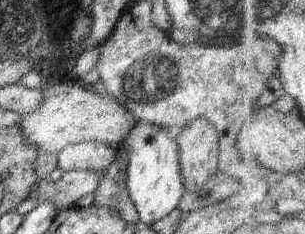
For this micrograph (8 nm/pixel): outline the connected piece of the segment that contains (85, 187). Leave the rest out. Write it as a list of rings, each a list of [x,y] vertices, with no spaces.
[[[72,170],[64,172],[58,181],[42,180],[36,189],[36,198],[39,203],[52,202],[58,209],[76,207],[76,202],[84,195],[94,193],[104,172],[86,170]]]

